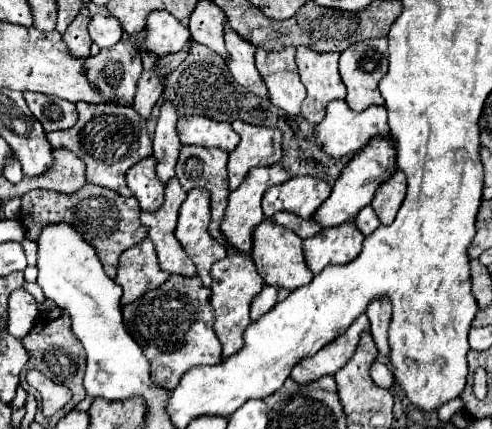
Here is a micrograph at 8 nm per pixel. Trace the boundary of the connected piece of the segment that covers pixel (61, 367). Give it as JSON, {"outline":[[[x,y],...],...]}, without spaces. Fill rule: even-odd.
{"outline":[[[51,309],[49,313],[43,313],[31,333],[21,341],[29,355],[33,355],[33,367],[41,371],[45,377],[49,377],[55,383],[63,383],[73,391],[71,405],[79,403],[85,397],[83,387],[83,373],[85,373],[85,349],[81,349],[81,343],[71,333],[71,319],[63,309]]]}

